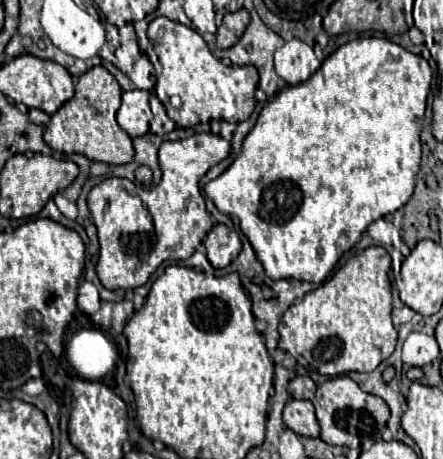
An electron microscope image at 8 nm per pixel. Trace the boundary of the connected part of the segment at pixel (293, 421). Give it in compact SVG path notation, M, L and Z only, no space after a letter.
M291 399L283 409L283 423L305 437L319 437L319 423L315 419L315 409L311 401Z

